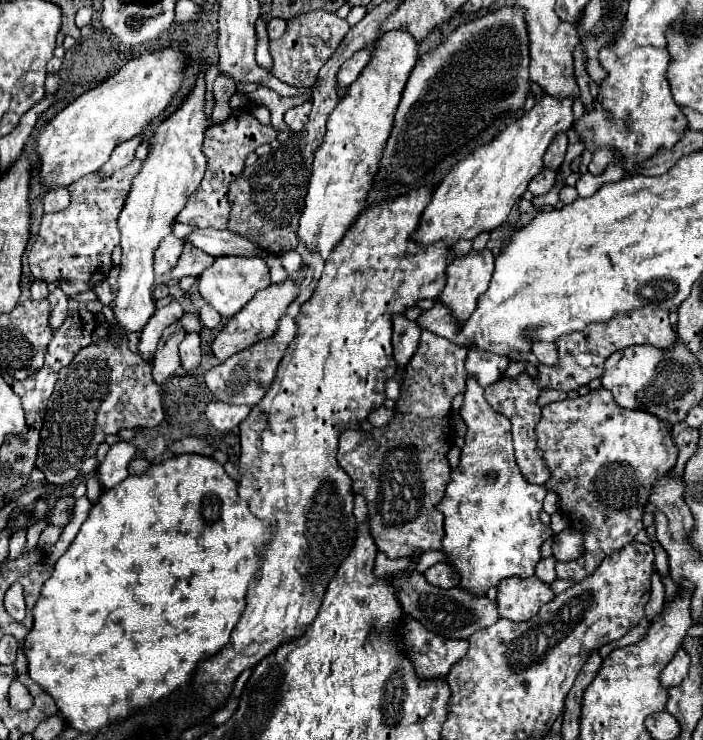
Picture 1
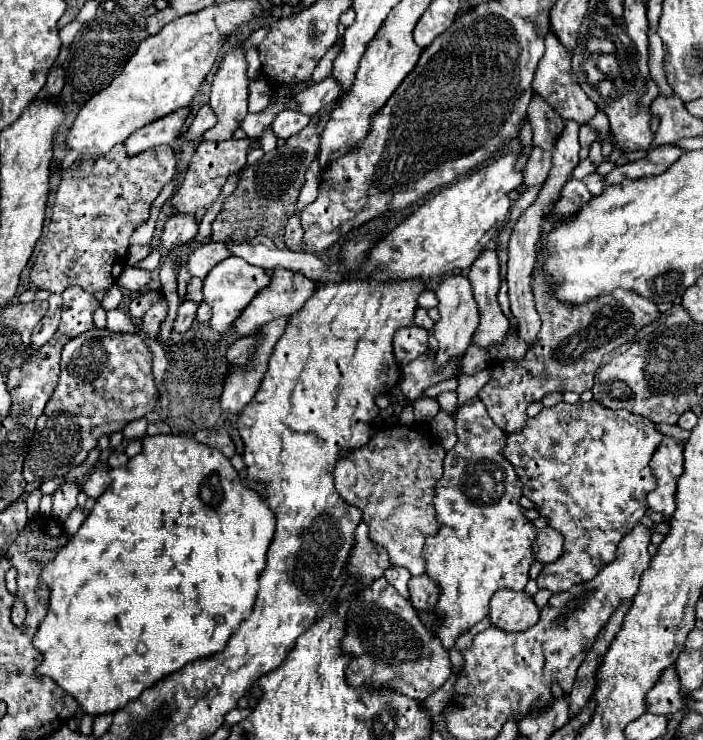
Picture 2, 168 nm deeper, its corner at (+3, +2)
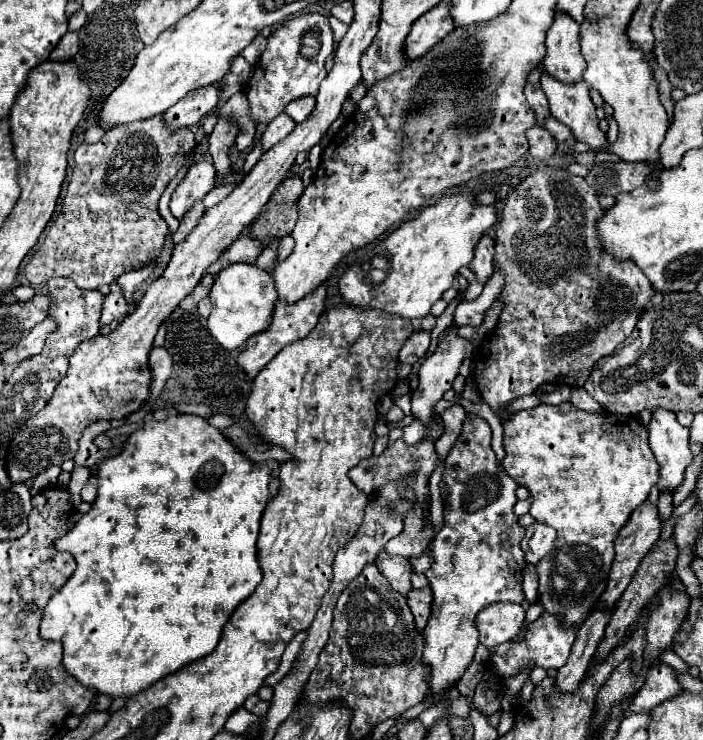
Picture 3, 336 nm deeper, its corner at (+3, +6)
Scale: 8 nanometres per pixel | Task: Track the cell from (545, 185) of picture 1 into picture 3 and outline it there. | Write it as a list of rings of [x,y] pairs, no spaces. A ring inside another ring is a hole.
[[[535,125],[527,131],[527,139],[529,139],[529,153],[537,161],[545,161],[557,149],[557,143],[555,143],[553,135],[545,127],[539,127],[539,125]]]

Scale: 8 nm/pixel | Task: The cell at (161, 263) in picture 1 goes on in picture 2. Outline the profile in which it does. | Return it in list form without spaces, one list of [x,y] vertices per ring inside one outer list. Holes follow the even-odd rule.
[[[171,215],[161,235],[161,247],[165,251],[171,251],[175,245],[187,243],[189,239],[193,239],[197,231],[199,231],[199,221],[195,219],[195,215]]]

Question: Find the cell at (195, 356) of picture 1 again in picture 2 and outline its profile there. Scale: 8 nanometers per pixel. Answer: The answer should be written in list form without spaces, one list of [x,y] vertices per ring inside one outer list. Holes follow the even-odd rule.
[[[183,301],[181,303],[181,307],[177,311],[177,319],[173,323],[173,331],[175,333],[185,333],[191,327],[197,307],[199,307],[199,303],[193,303],[193,301]]]

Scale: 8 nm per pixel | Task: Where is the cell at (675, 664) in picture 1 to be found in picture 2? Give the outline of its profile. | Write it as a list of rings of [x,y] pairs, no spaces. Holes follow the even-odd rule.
[[[667,667],[655,687],[647,693],[647,713],[673,715],[685,707],[685,697],[681,695],[681,683],[675,667]]]

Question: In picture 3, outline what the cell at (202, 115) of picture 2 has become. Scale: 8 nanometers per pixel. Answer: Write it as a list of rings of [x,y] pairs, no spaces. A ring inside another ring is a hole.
[[[163,115],[145,119],[143,123],[115,127],[115,131],[107,131],[101,141],[81,145],[75,151],[75,167],[61,203],[61,213],[47,229],[39,251],[35,251],[31,263],[25,267],[27,279],[35,285],[45,285],[53,277],[69,277],[83,289],[99,289],[99,285],[113,283],[121,273],[145,265],[153,253],[159,255],[167,235],[167,223],[159,217],[157,203],[167,183],[177,175],[179,165],[183,165],[185,153],[193,147],[193,131],[183,129],[171,135],[167,127],[163,127]]]

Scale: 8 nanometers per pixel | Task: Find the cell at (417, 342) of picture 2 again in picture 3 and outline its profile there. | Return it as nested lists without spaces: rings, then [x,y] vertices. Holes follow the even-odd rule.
[[[415,331],[415,333],[405,341],[405,345],[401,347],[401,351],[399,351],[399,361],[401,361],[401,363],[409,363],[409,365],[417,363],[419,357],[427,353],[429,345],[431,345],[431,333],[429,333],[429,331]]]

